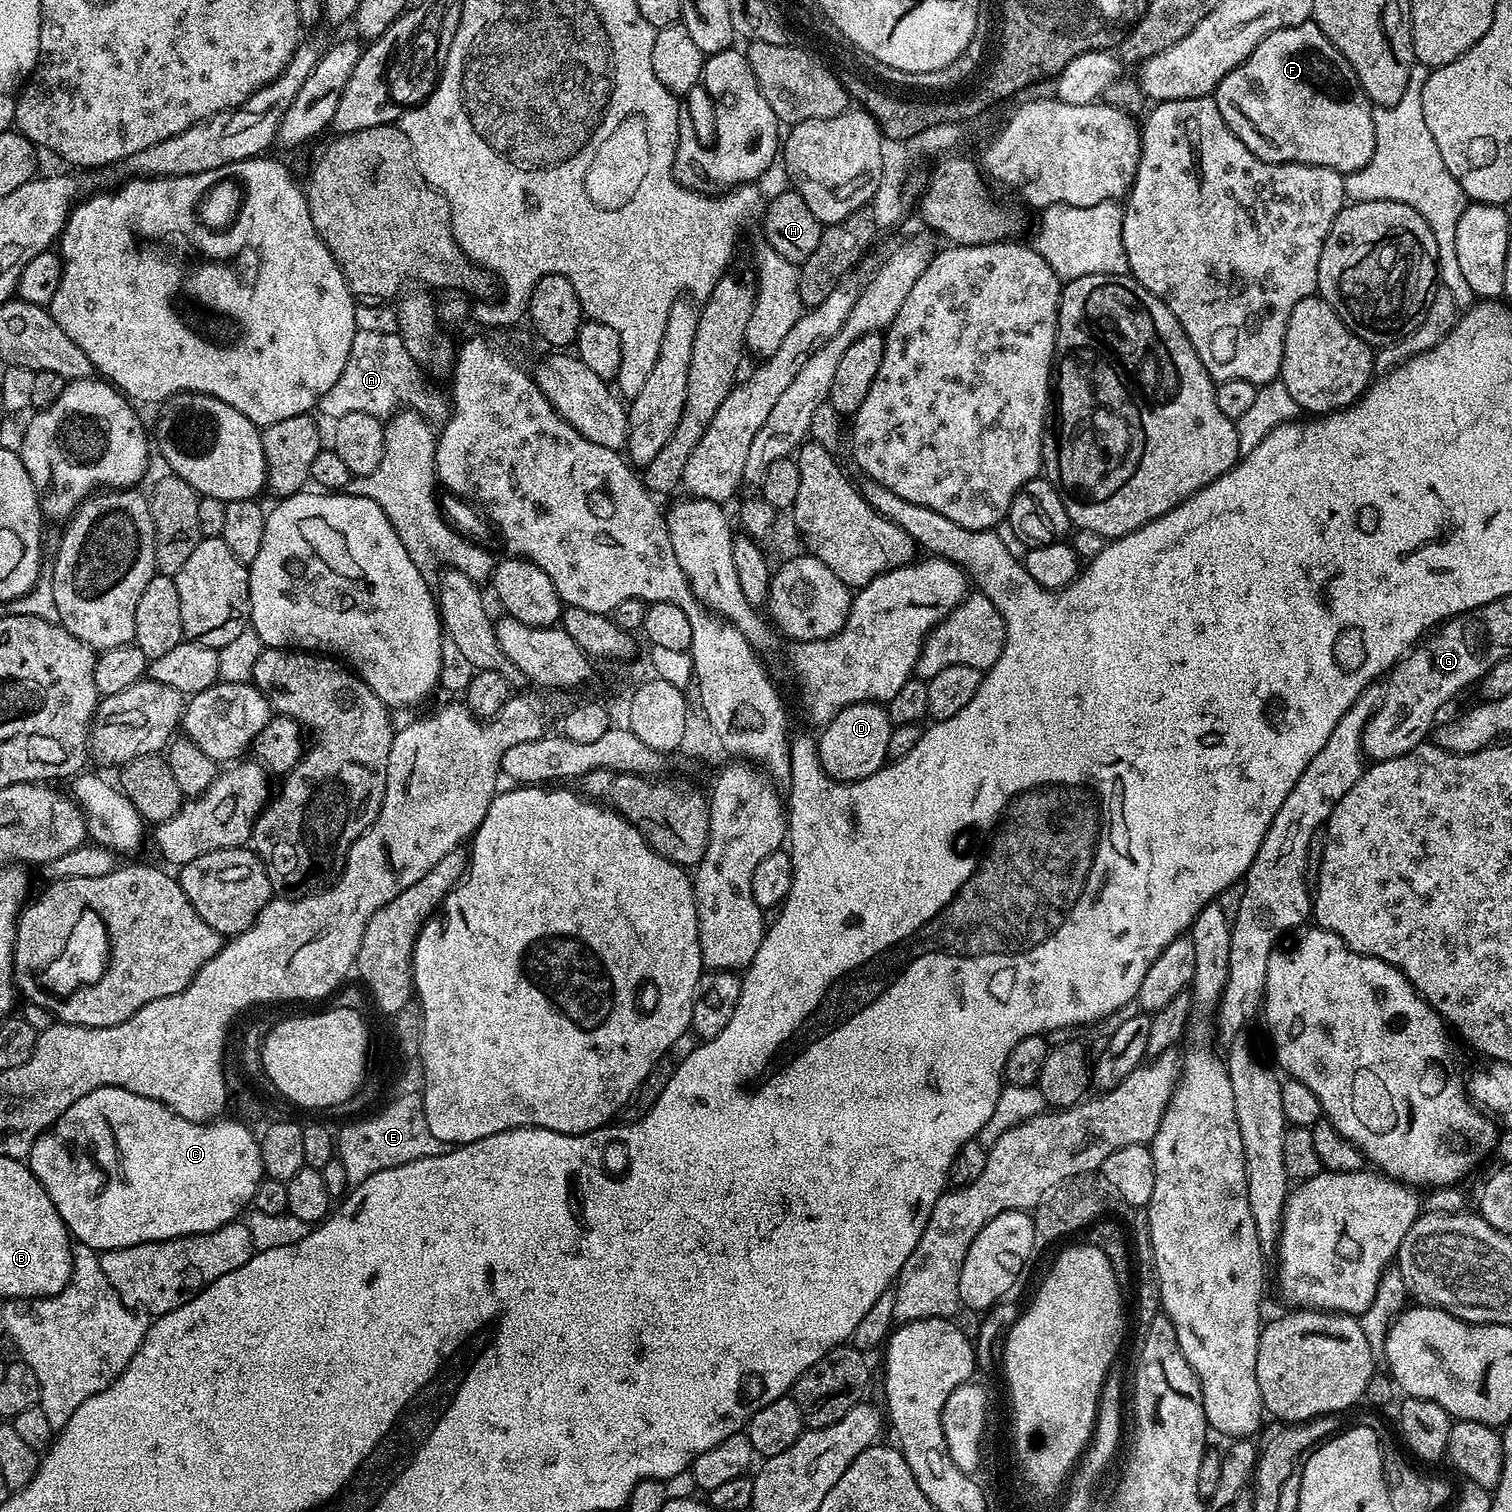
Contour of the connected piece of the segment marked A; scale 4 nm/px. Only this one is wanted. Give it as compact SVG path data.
M357 329L341 377L322 396L316 408L329 420L350 413L370 414L371 417L386 420L402 407L419 413L432 427L441 428L451 416L451 403L445 395L443 397L434 389L427 390L422 375L423 371L410 356L399 333Z

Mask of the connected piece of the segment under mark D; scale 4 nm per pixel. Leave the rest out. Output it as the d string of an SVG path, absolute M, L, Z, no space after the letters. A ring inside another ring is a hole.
M873 701L858 702L854 706L846 706L828 724L823 725L824 732L814 744L815 755L820 757L820 768L831 780L842 784L853 784L855 780L870 778L879 768L883 768L889 759L888 747L890 746L890 734L893 730L892 719L888 716L885 705Z

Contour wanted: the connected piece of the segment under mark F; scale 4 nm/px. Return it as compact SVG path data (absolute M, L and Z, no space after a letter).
M1314 22L1274 30L1246 58L1222 78L1214 99L1226 126L1250 151L1275 164L1326 166L1347 174L1362 170L1374 154L1374 105L1361 88L1350 62L1322 34Z

